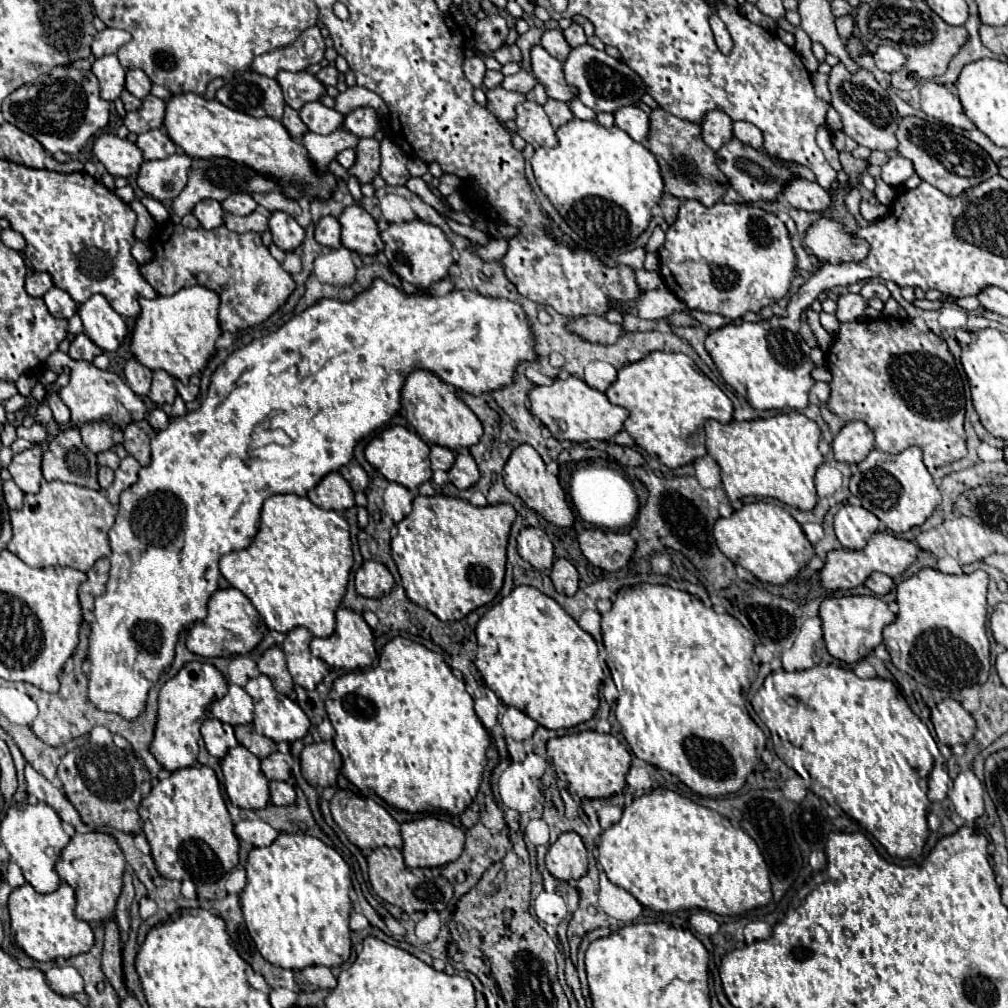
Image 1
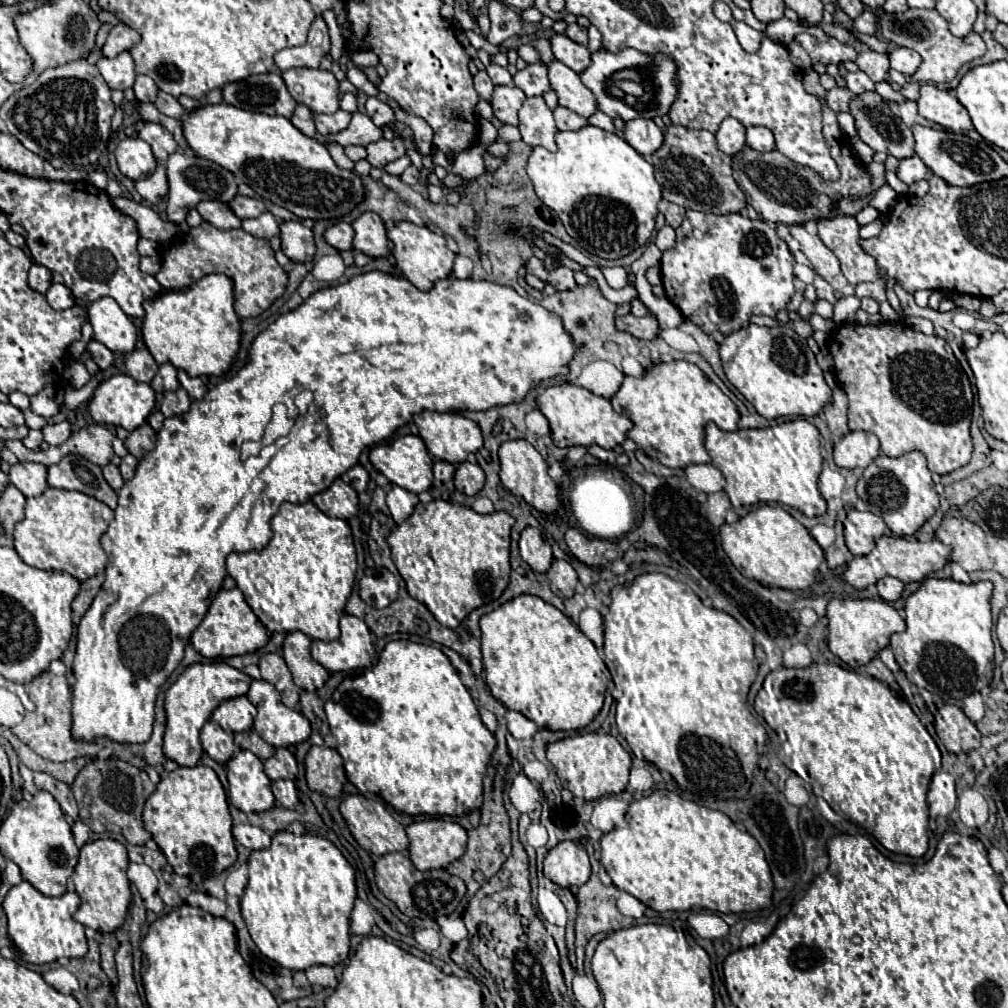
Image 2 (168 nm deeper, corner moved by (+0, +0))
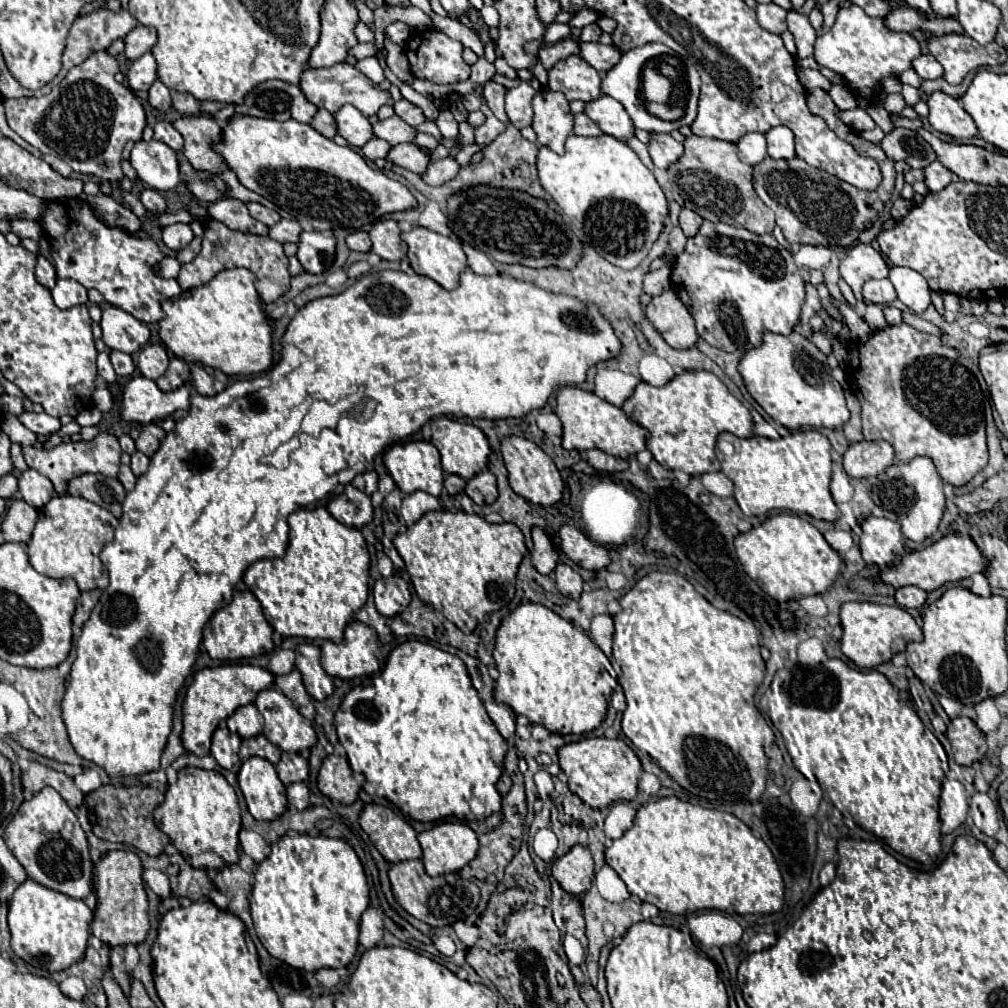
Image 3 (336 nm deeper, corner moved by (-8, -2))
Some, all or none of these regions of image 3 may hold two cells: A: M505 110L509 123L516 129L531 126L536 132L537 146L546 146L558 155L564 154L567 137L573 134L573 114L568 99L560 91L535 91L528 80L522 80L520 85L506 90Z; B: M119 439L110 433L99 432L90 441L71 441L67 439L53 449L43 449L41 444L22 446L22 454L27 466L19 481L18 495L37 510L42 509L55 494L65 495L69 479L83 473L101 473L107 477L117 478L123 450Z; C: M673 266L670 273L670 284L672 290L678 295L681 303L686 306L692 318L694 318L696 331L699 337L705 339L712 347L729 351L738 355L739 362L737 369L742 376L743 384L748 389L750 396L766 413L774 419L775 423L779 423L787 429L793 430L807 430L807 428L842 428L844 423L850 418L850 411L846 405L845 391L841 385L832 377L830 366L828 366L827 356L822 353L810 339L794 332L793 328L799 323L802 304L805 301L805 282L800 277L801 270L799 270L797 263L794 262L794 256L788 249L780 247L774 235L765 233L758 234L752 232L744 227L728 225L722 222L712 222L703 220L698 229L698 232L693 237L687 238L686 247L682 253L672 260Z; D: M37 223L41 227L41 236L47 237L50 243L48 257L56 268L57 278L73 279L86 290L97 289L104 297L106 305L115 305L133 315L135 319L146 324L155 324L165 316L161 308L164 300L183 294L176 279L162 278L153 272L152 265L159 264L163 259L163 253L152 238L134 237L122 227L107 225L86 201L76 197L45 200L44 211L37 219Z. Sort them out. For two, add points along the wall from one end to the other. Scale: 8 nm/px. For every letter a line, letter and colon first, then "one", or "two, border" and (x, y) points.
A: two, border (538, 91), (530, 101), (532, 107), (531, 125)
B: two, border (27, 468), (34, 468), (43, 474), (51, 482), (55, 493)
C: two, border (793, 330), (787, 334), (780, 334), (766, 329), (760, 342), (740, 357)
D: one

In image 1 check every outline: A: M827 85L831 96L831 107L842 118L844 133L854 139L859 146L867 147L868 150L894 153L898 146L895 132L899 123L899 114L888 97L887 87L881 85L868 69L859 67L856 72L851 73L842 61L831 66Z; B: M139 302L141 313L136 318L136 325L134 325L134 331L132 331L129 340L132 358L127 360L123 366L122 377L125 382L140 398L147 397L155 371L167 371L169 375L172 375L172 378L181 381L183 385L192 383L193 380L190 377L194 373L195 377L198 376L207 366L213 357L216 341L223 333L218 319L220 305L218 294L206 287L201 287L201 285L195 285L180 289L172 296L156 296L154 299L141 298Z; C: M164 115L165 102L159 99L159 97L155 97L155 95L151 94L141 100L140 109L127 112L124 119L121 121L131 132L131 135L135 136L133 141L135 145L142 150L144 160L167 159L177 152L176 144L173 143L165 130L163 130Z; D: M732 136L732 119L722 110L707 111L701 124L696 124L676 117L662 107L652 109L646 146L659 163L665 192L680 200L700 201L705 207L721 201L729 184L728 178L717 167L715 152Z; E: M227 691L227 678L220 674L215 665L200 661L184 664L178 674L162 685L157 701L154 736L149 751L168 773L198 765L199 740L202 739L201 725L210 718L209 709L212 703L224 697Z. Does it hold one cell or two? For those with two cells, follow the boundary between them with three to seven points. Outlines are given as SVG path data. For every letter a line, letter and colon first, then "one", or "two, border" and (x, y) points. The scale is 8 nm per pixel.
A: one
B: two, border (132, 358), (135, 358), (153, 371)
C: two, border (162, 128), (152, 128), (134, 135)
D: two, border (700, 124), (701, 138), (714, 152)
E: one

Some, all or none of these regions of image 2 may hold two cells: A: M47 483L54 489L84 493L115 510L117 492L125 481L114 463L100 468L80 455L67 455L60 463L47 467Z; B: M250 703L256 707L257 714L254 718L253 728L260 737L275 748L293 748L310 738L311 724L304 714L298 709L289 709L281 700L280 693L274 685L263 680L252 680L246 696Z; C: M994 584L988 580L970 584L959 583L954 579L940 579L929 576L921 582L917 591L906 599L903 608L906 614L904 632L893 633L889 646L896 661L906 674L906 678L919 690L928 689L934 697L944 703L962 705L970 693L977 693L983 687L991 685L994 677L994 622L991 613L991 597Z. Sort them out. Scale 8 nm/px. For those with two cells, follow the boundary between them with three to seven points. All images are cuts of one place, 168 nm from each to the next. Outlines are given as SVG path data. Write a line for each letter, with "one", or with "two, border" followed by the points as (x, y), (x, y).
A: two, border (101, 468), (103, 478), (116, 492)
B: one
C: one

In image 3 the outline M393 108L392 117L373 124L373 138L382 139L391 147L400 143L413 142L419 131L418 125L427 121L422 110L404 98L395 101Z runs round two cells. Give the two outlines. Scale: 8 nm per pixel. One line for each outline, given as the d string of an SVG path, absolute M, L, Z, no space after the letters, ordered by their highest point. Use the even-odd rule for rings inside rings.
M402 98L400 101L395 101L393 108L394 114L411 127L418 128L418 125L427 121L420 107L410 103L407 99Z
M395 114L384 121L377 121L372 127L373 138L382 139L391 147L400 143L413 142L418 131L418 128L407 125Z

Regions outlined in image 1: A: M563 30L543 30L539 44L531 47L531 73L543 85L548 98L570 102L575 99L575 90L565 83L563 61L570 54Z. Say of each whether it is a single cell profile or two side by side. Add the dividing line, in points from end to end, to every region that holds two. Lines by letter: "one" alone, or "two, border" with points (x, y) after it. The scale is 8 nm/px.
A: two, border (539, 44), (551, 54), (562, 62)

